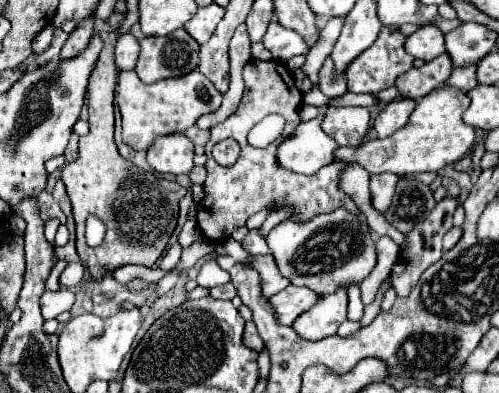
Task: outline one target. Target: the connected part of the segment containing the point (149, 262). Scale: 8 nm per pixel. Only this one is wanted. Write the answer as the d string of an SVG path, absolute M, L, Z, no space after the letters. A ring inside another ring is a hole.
M102 31L98 35L103 40L104 47L89 77L89 87L87 87L89 133L79 139L77 161L67 163L61 171L61 179L73 203L73 217L77 225L77 253L95 281L101 281L107 271L111 273L123 265L153 267L153 263L165 251L169 237L177 225L179 199L187 193L185 187L181 187L179 183L159 177L153 171L145 171L119 155L113 139L115 131L113 97L117 83L113 47L117 35L114 31ZM89 215L95 215L105 223L105 239L97 247L89 247L85 241L85 221Z

